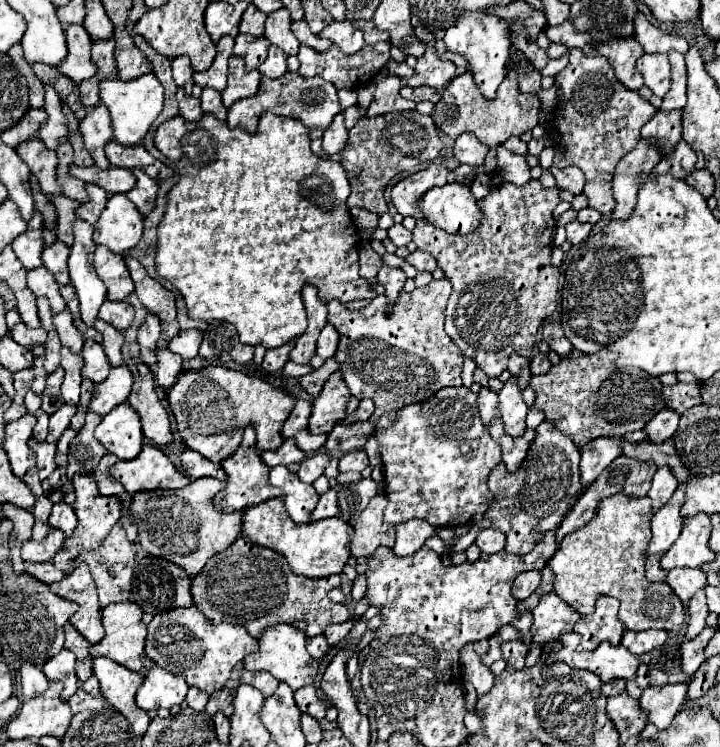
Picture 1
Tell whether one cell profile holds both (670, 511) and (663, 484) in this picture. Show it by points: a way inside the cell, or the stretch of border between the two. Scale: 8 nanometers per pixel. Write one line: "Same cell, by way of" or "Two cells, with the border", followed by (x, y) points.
Two cells, with the border (653, 512), (657, 511), (660, 507), (663, 507), (671, 499), (671, 496), (675, 493), (675, 490), (678, 488), (679, 484)

